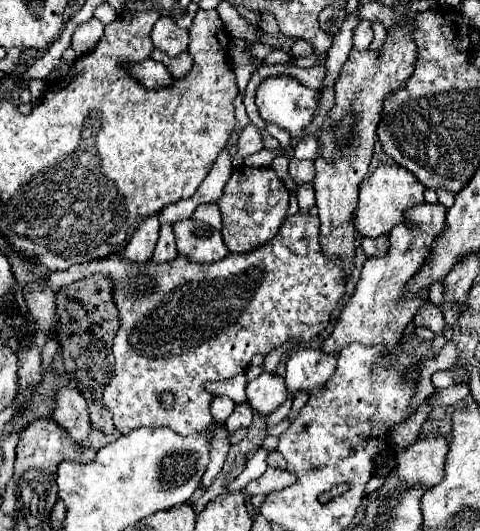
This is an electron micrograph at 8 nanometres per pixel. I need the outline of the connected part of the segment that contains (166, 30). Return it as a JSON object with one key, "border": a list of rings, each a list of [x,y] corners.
{"border":[[[159,18],[151,30],[151,38],[155,48],[167,52],[169,56],[177,56],[187,50],[189,44],[189,30],[179,28],[173,20]]]}

